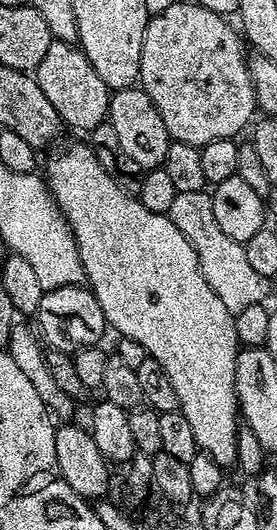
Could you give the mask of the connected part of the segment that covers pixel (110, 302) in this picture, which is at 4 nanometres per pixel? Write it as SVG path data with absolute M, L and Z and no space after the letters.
M84 143L84 145L72 145L69 149L64 149L60 154L57 155L56 158L53 159L52 162L48 165L48 173L46 172L46 180L48 183L48 189L52 192L52 196L55 197L57 205L60 206L60 212L63 213L64 218L68 220L68 226L72 228L73 235L76 236L76 246L80 249L80 258L82 259L82 263L84 264L84 275L87 281L87 284L90 286L92 293L98 299L98 303L102 307L102 311L104 312L104 317L107 319L109 326L114 330L117 329L117 334L120 337L129 337L130 339L134 339L138 343L142 343L142 347L148 352L150 357L154 359L158 359L158 363L162 363L162 371L166 371L166 375L170 375L170 384L174 386L174 391L178 394L178 403L180 404L179 412L182 415L186 415L187 421L190 423L190 428L194 430L194 439L196 440L196 447L199 452L206 453L208 456L212 457L216 462L218 462L221 467L229 467L228 465L237 464L238 461L238 452L237 452L237 433L241 429L242 421L240 416L240 403L236 400L236 356L239 355L242 343L238 339L238 335L236 334L236 319L233 313L229 311L226 307L226 303L222 303L222 299L218 294L212 290L210 287L210 283L206 283L206 279L202 275L202 271L200 270L200 264L198 263L198 255L194 251L194 247L190 247L190 243L188 242L188 237L186 235L182 235L182 231L178 231L178 227L174 227L174 223L168 218L167 215L162 213L155 213L154 211L150 211L146 206L141 203L135 196L132 197L127 193L126 190L123 189L122 186L116 185L116 181L111 177L110 174L107 173L105 162L102 162L97 159L96 153L92 149L91 144Z

